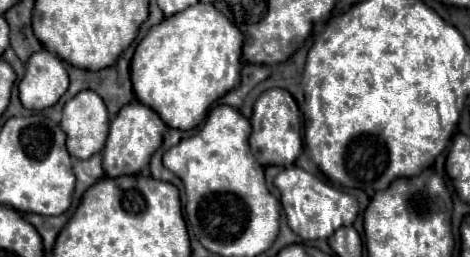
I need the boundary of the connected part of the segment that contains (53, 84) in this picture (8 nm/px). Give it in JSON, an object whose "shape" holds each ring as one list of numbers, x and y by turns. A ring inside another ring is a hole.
{"shape":[[35,52,29,62,23,80,19,82,19,100,29,110,45,110,53,106,67,90,67,70,53,52]]}

